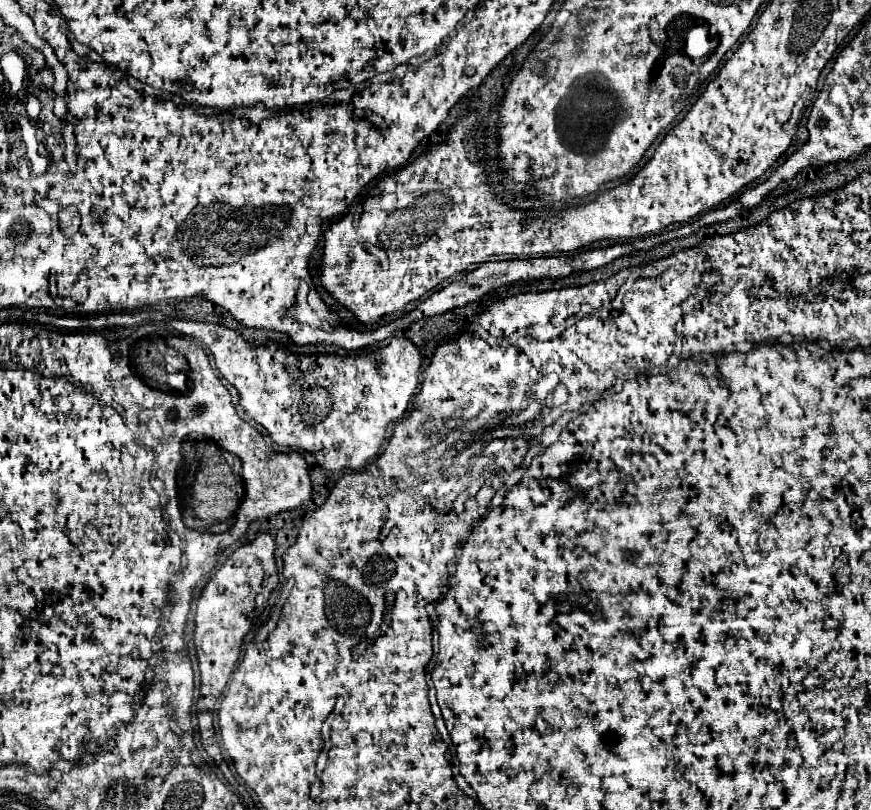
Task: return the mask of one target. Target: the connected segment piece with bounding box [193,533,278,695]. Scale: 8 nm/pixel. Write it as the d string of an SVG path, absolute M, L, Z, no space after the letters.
M259 533L251 543L233 551L203 587L201 597L197 599L193 631L193 643L199 659L201 695L221 695L239 659L241 643L253 627L251 611L255 609L257 595L263 591L263 587L273 587L275 581L278 584L274 549L275 543L271 535Z

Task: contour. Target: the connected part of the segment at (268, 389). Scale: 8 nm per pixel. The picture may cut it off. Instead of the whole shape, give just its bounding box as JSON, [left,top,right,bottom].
[175,321,421,471]

